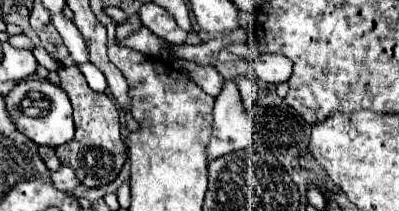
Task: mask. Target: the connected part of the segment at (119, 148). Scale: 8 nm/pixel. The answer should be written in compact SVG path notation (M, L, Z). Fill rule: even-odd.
M78 66L60 68L58 76L60 76L60 86L68 94L72 108L74 108L76 136L70 142L58 146L56 154L64 166L70 166L76 172L76 176L80 178L80 182L84 186L88 186L88 188L104 186L118 176L118 172L122 170L122 164L126 160L126 146L120 138L118 108L114 104L114 100L108 98L106 94L96 94L94 90L90 90L90 86L86 84Z

